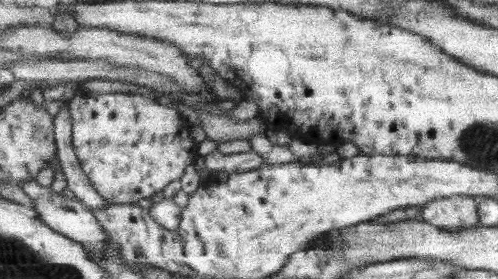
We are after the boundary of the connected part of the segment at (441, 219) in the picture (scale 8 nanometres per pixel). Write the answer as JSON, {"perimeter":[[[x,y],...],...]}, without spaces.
{"perimeter":[[[453,195],[428,202],[421,208],[421,215],[430,222],[448,231],[458,231],[480,224],[479,201],[469,195]]]}

